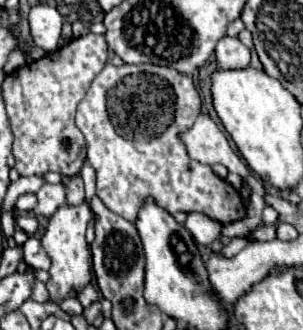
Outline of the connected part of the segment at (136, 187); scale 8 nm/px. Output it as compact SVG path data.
M120 65L106 67L92 81L86 97L76 111L76 125L82 131L88 147L88 161L96 169L96 195L116 215L134 223L142 199L154 197L154 201L170 213L198 211L220 223L230 223L244 217L246 207L240 193L224 179L220 179L210 165L192 161L186 153L180 133L188 131L200 113L202 101L188 75L178 73L172 67L160 65Z

